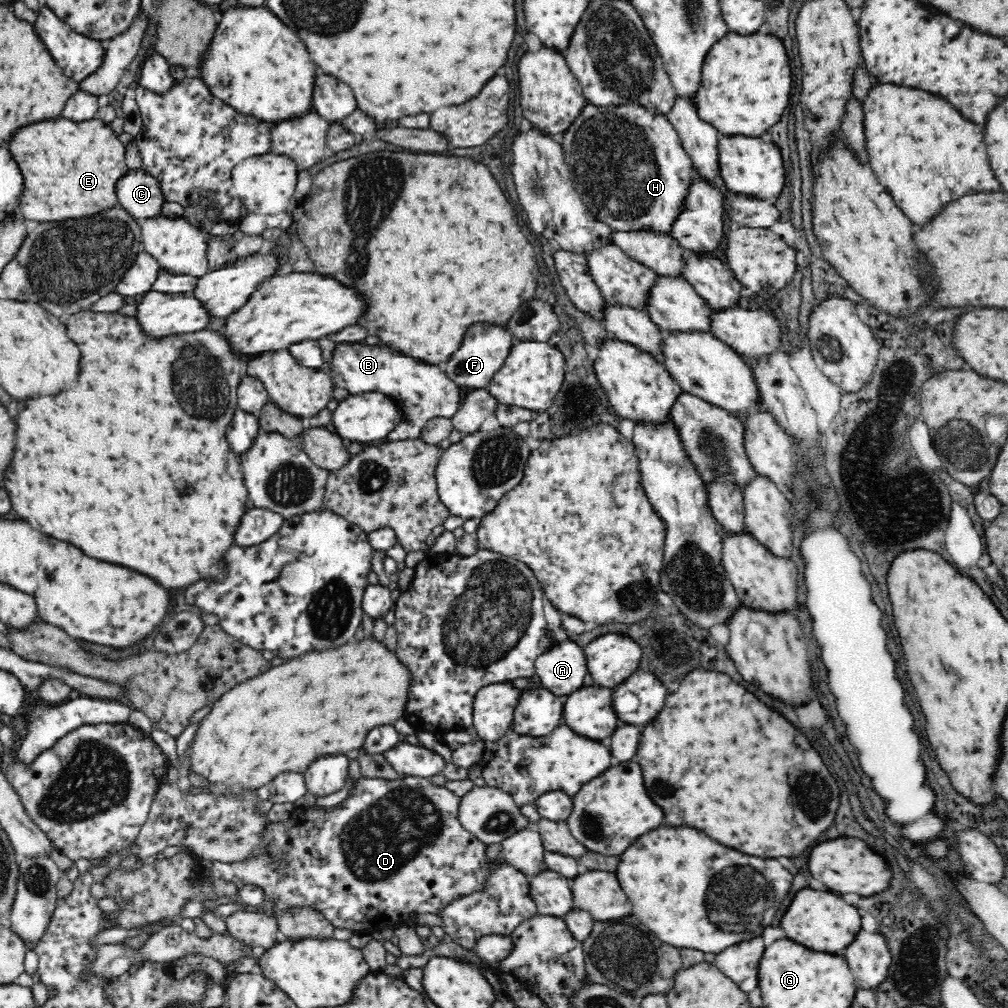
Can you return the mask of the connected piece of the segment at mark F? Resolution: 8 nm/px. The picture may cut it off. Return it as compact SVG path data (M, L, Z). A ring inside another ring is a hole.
M484 324L472 326L472 330L468 330L468 338L462 342L462 348L450 357L442 369L458 386L474 388L474 391L484 389L502 368L514 342L513 334L507 328Z

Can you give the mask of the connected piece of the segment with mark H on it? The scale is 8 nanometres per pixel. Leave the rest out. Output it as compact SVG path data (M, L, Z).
M587 102L559 138L570 167L574 189L597 219L611 226L613 232L644 228L671 232L672 223L680 214L680 204L684 202L688 182L692 178L692 161L666 113L651 104L644 106L637 102Z

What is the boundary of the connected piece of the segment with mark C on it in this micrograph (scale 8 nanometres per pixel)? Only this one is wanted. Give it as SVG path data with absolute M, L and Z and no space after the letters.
M144 169L131 170L116 185L120 204L133 219L162 217L166 204L163 182Z

